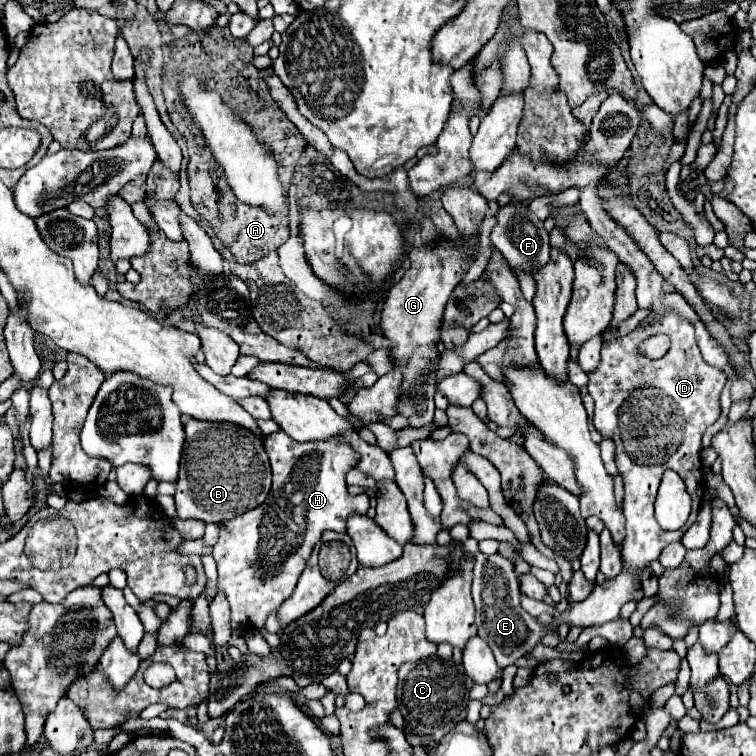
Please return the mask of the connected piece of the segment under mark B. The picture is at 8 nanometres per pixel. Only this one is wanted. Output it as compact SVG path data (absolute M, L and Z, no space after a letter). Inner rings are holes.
M201 420L187 422L185 434L185 452L177 478L177 492L173 496L179 518L219 524L259 506L267 498L271 488L271 466L261 436L237 424Z

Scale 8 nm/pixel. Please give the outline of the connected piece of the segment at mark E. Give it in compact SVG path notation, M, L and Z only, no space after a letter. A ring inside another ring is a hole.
M465 540L461 542L463 548L471 554L475 554L475 570L473 570L473 600L475 600L475 624L479 630L479 636L489 644L489 648L495 654L495 660L499 668L505 668L513 664L517 658L525 656L533 646L541 642L543 628L541 624L545 622L543 618L533 618L527 614L521 604L519 604L519 594L513 594L509 600L509 574L515 574L513 562L503 558L501 554L485 556L479 552L475 540ZM487 610L487 612L485 612Z

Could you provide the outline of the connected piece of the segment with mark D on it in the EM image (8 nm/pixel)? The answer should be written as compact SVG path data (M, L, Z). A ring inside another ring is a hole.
M665 312L651 324L643 322L625 338L605 342L599 366L587 376L589 394L595 398L595 428L603 438L613 440L615 464L625 484L623 514L627 520L627 538L621 546L625 572L639 580L635 570L641 570L649 566L651 560L657 560L661 550L667 544L681 540L683 532L687 532L695 522L705 494L699 456L703 448L701 436L721 414L719 396L727 376L703 360L695 340L695 326L689 320L683 320L683 316L675 316L675 312ZM655 334L667 334L671 338L669 354L659 360L649 360L637 354L639 344ZM665 470L673 470L683 478L693 500L689 522L675 532L663 530L653 516L653 502Z

